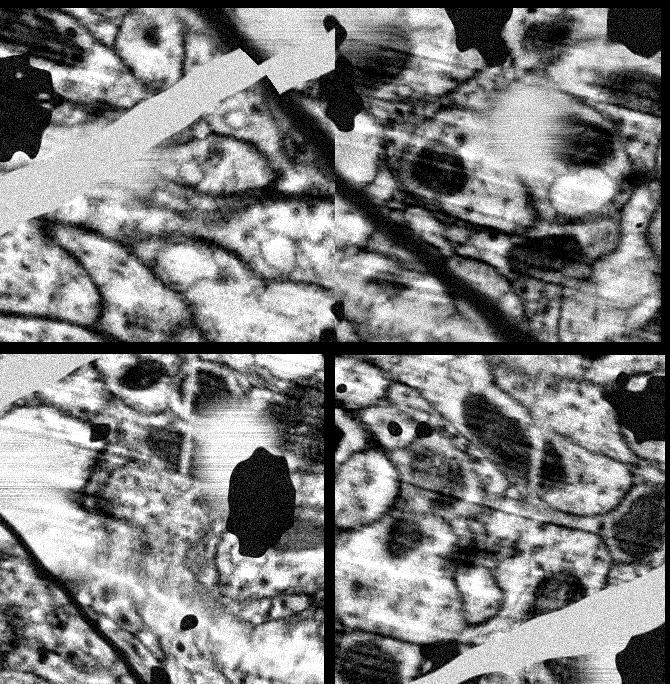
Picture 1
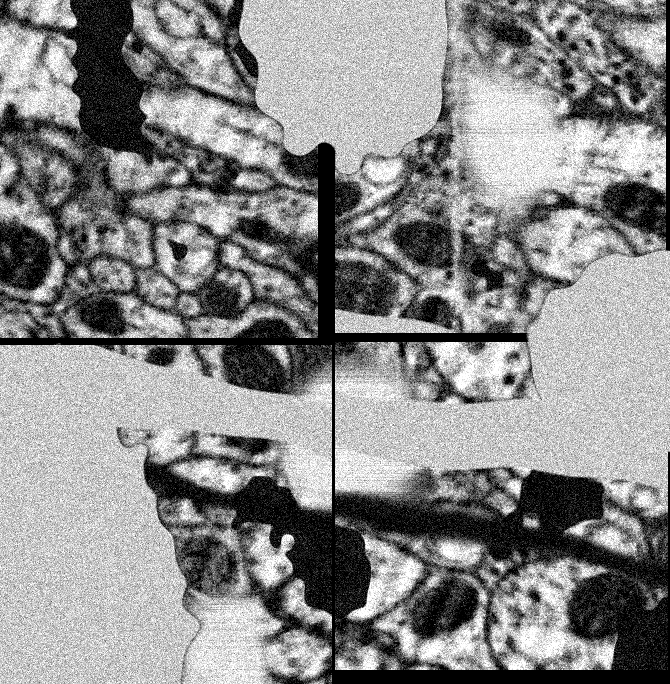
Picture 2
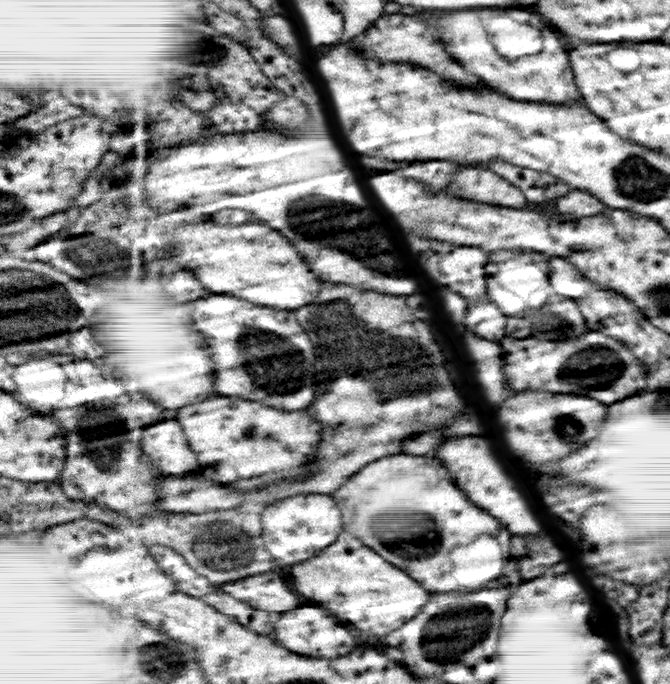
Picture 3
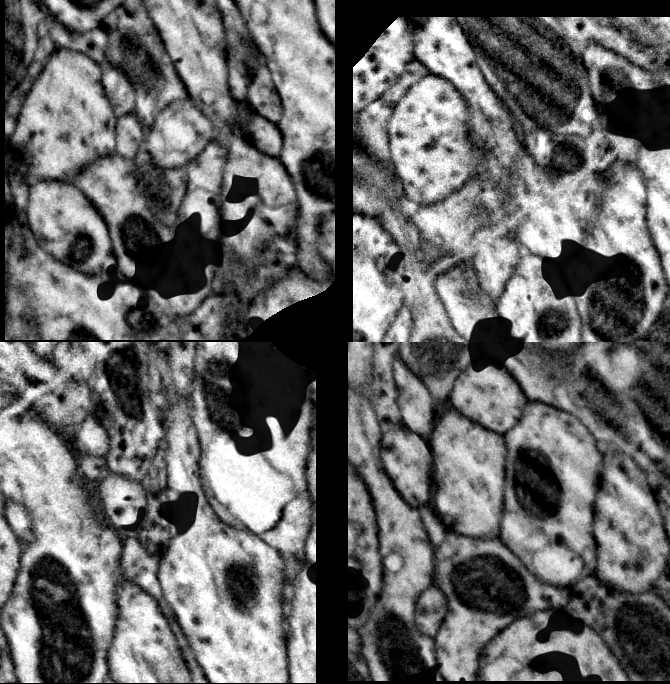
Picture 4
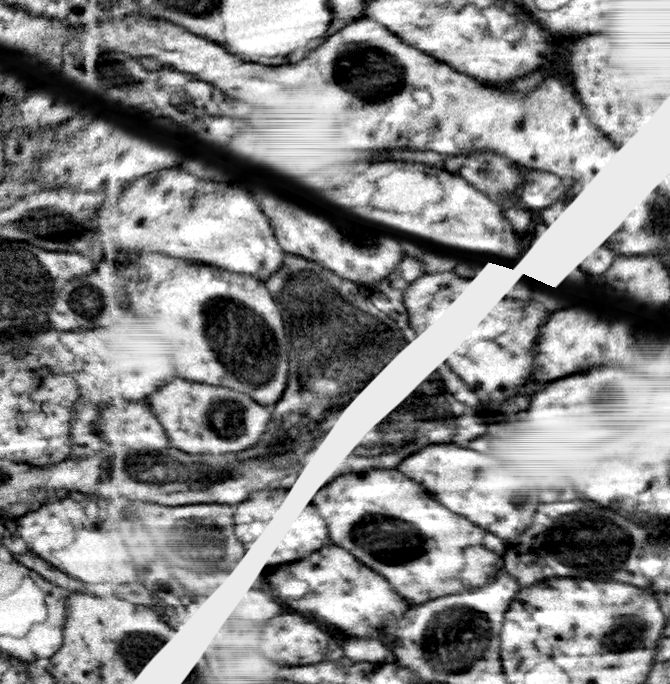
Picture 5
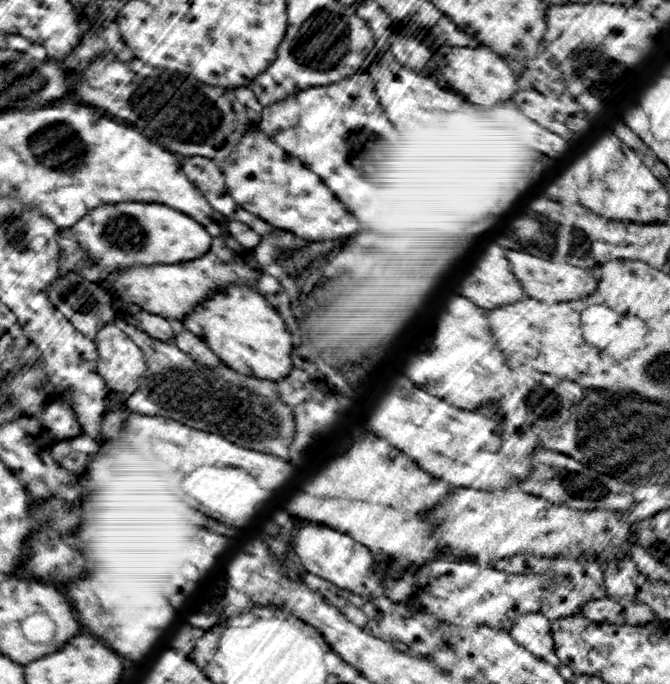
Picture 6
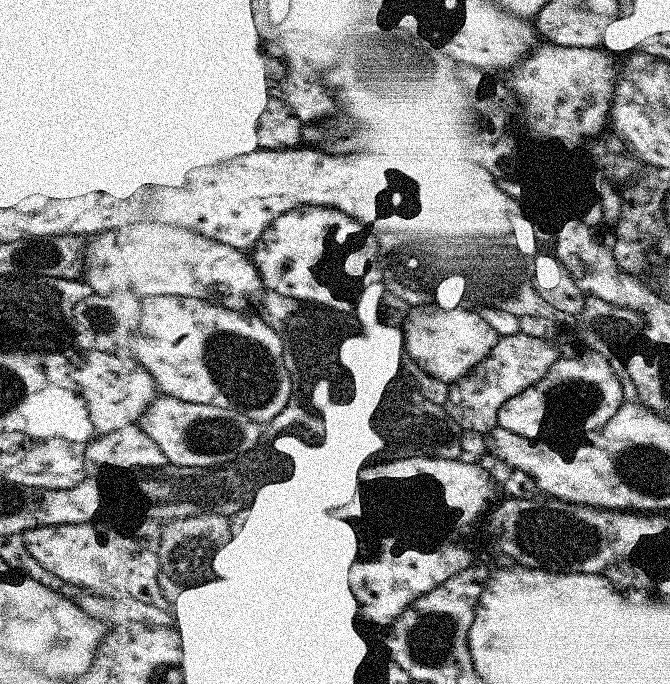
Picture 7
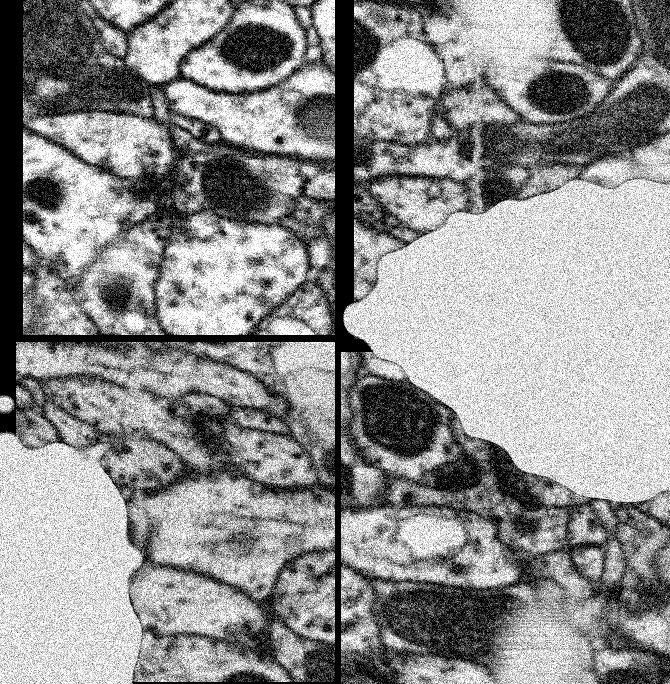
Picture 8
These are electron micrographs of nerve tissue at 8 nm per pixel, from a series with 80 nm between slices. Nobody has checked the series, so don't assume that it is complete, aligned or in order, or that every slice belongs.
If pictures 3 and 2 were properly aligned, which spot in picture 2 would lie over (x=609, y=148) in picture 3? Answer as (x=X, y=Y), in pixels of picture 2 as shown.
(x=272, y=133)

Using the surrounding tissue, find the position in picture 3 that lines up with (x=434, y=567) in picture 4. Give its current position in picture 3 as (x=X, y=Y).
(x=407, y=667)

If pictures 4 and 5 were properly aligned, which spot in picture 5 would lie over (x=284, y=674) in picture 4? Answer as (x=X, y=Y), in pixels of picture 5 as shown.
(x=470, y=79)

